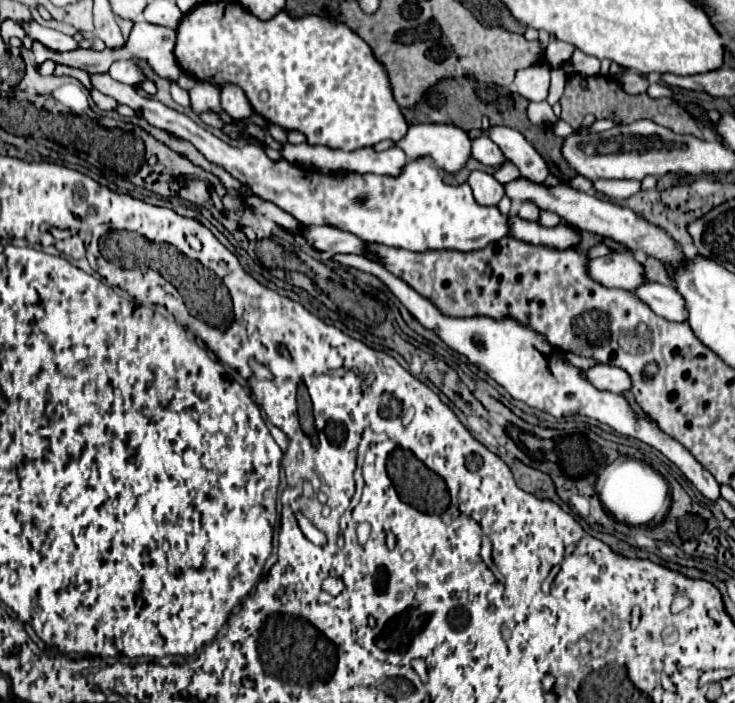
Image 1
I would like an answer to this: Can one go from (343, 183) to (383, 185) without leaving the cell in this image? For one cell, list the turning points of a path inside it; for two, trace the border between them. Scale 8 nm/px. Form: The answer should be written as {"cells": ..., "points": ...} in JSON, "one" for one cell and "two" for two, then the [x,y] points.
{"cells":"one","points":[[361,189]]}

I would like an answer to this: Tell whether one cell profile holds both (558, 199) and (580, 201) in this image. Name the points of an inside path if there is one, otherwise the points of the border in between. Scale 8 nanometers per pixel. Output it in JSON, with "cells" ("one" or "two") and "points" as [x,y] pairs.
{"cells":"one","points":[[566,206]]}

